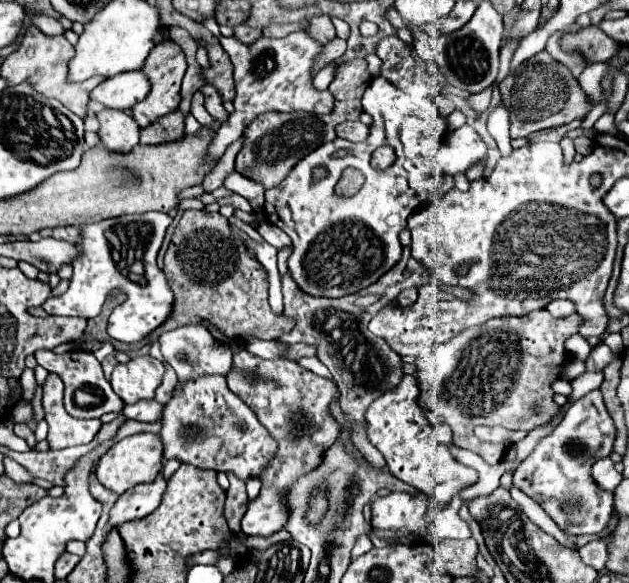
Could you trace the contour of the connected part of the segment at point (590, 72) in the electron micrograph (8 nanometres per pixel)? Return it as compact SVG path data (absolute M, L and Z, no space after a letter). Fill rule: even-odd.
M588 63L586 69L584 69L584 71L580 73L580 77L578 77L582 89L586 91L586 95L588 95L594 103L598 103L598 101L604 97L602 87L600 87L600 79L604 77L606 71L608 71L608 65L606 65L606 63Z

